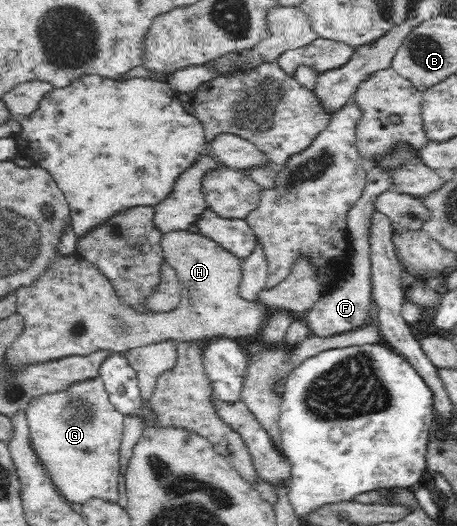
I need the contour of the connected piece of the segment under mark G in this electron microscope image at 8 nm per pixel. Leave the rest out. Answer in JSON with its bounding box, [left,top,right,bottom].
[26,378,123,503]

